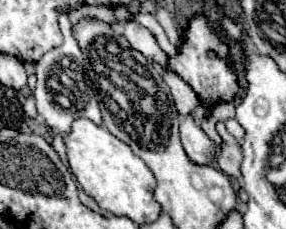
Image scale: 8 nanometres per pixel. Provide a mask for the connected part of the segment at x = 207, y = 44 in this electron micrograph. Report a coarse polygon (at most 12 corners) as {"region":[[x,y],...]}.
{"region":[[205,17],[189,23],[169,69],[205,103],[231,101],[229,47]]}

